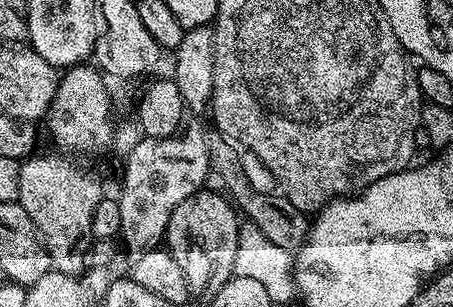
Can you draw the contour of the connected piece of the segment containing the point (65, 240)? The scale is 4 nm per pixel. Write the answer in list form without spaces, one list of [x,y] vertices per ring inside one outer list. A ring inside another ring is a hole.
[[[58,152],[31,155],[20,163],[18,204],[28,210],[43,246],[48,250],[53,271],[64,276],[85,273],[92,237],[92,214],[104,199],[102,184],[86,168],[73,164]]]

